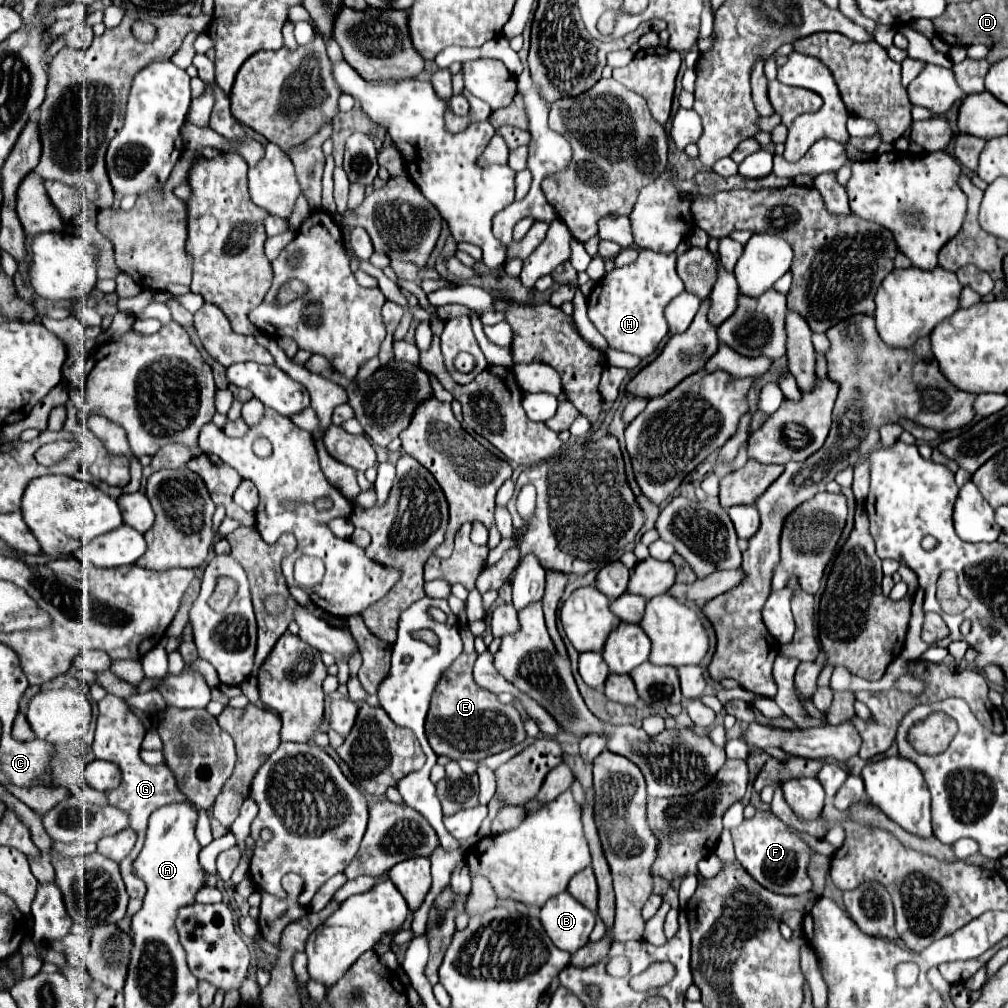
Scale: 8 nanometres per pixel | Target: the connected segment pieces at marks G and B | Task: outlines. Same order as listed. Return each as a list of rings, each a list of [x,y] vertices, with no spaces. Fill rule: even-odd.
[[[106,695],[102,701],[98,701],[98,717],[96,721],[96,729],[94,740],[92,743],[92,751],[96,759],[114,761],[120,771],[122,771],[122,781],[116,789],[112,789],[108,793],[108,801],[112,807],[118,807],[122,811],[128,813],[130,817],[130,827],[138,833],[138,841],[136,847],[132,849],[132,853],[120,863],[120,871],[122,871],[122,879],[126,883],[126,891],[130,897],[138,897],[142,899],[146,893],[146,885],[134,875],[134,859],[138,857],[142,845],[144,845],[144,837],[146,837],[146,825],[148,825],[148,817],[164,805],[170,803],[178,803],[184,801],[184,795],[178,791],[178,785],[174,781],[174,773],[166,767],[166,765],[156,765],[150,767],[142,761],[140,757],[141,744],[146,734],[144,723],[138,719],[138,715],[134,715],[130,711],[130,707],[124,703],[124,699],[116,697],[116,695]]]
[[[564,891],[548,899],[540,911],[540,921],[558,949],[574,953],[588,943],[588,935],[596,925],[596,913]]]

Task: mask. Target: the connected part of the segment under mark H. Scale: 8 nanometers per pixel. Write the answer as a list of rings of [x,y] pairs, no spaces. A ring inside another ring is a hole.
[[[640,249],[632,265],[606,273],[588,295],[588,317],[606,337],[608,345],[638,357],[648,357],[668,335],[664,317],[666,305],[684,291],[684,283],[676,273],[676,253],[656,253]]]

